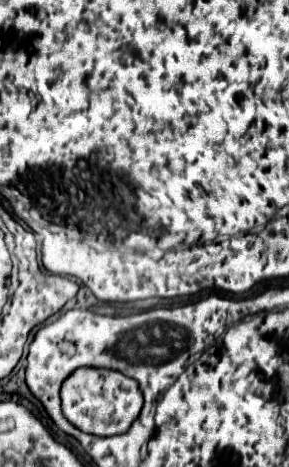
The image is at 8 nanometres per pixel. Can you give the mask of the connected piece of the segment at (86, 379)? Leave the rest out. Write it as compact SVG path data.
M78 369L62 385L62 413L64 417L84 433L110 437L130 429L142 409L142 393L138 383L126 375L110 369Z

